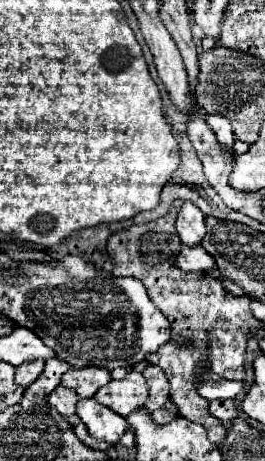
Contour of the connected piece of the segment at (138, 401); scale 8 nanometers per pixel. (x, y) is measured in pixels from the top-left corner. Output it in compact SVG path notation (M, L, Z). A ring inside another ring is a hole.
M130 372L124 380L112 380L110 384L102 386L94 398L118 412L120 416L128 416L138 406L142 406L148 398L148 386L140 372Z

